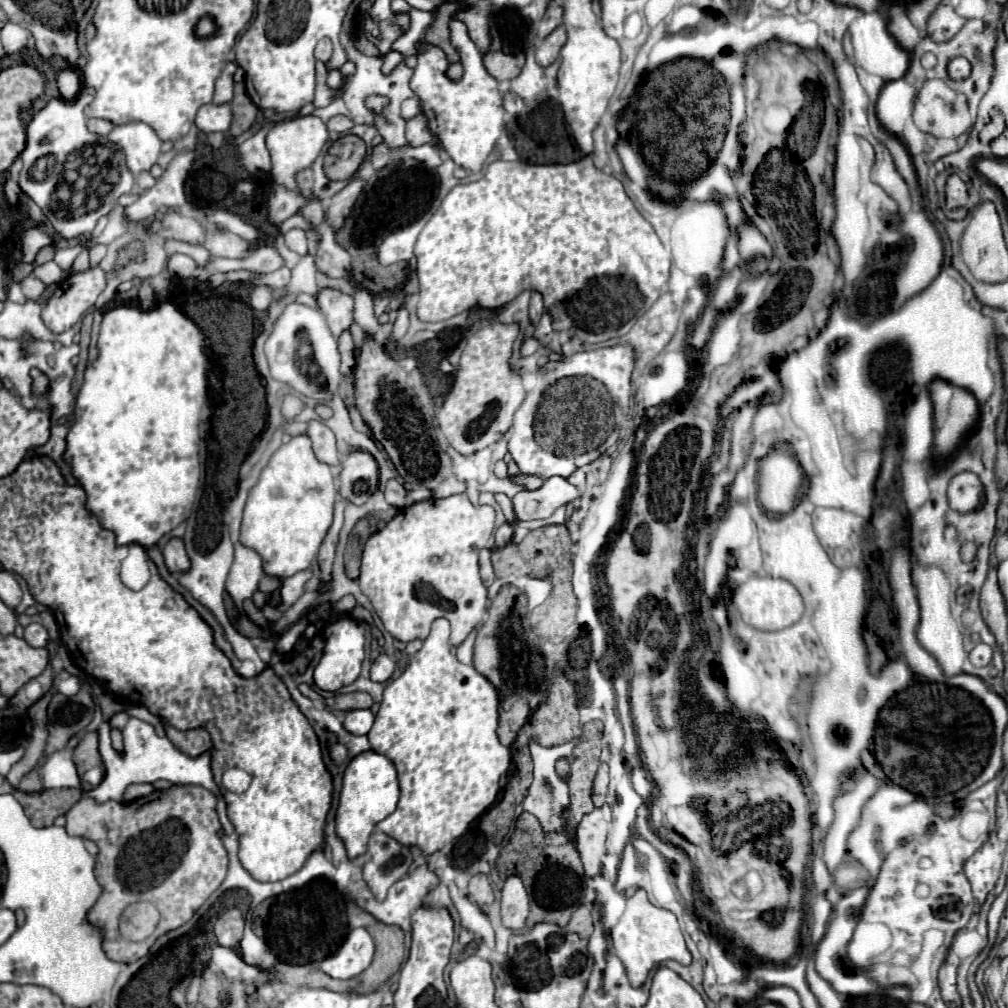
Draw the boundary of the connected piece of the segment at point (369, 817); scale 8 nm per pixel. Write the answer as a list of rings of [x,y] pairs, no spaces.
[[[367,750],[355,756],[347,764],[343,774],[343,790],[341,790],[339,808],[335,814],[335,824],[337,824],[337,836],[343,840],[347,848],[347,856],[351,860],[367,850],[367,840],[375,824],[381,822],[385,816],[389,816],[397,808],[397,800],[399,800],[397,772],[389,758],[377,754],[375,750]]]

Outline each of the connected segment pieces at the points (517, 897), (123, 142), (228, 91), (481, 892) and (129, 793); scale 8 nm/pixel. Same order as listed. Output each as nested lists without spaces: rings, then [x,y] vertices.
[[[509,876],[501,890],[501,918],[503,926],[511,930],[525,928],[529,912],[529,893],[519,876]]]
[[[143,122],[115,126],[109,132],[109,140],[121,146],[127,158],[127,166],[135,176],[151,170],[161,152],[161,140],[157,138],[155,130]]]
[[[227,64],[219,80],[215,82],[213,104],[227,104],[233,100],[233,72],[235,72],[235,64]]]
[[[477,874],[471,884],[469,884],[469,892],[473,896],[473,900],[479,904],[479,906],[487,906],[487,904],[493,904],[495,900],[495,894],[493,894],[493,888],[489,884],[489,878],[485,874]]]
[[[133,784],[133,786],[129,786],[127,790],[125,790],[125,796],[123,796],[123,800],[125,802],[131,802],[131,800],[137,800],[137,798],[141,798],[141,796],[149,796],[153,790],[151,788],[145,788],[143,784]]]

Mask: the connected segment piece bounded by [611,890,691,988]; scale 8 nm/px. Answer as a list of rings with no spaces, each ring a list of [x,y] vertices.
[[[637,890],[627,900],[627,908],[621,916],[621,922],[611,930],[611,940],[613,940],[615,954],[627,968],[627,976],[629,976],[629,982],[633,988],[641,986],[647,980],[649,970],[665,960],[677,960],[679,964],[691,964],[691,954],[685,946],[685,940],[683,940],[675,914],[653,906],[647,900],[645,890]]]

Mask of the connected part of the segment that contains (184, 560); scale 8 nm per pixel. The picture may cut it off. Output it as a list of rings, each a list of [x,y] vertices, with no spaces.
[[[179,538],[167,542],[167,546],[163,548],[163,556],[171,574],[183,574],[185,570],[189,570],[189,556],[185,554],[185,546]]]

